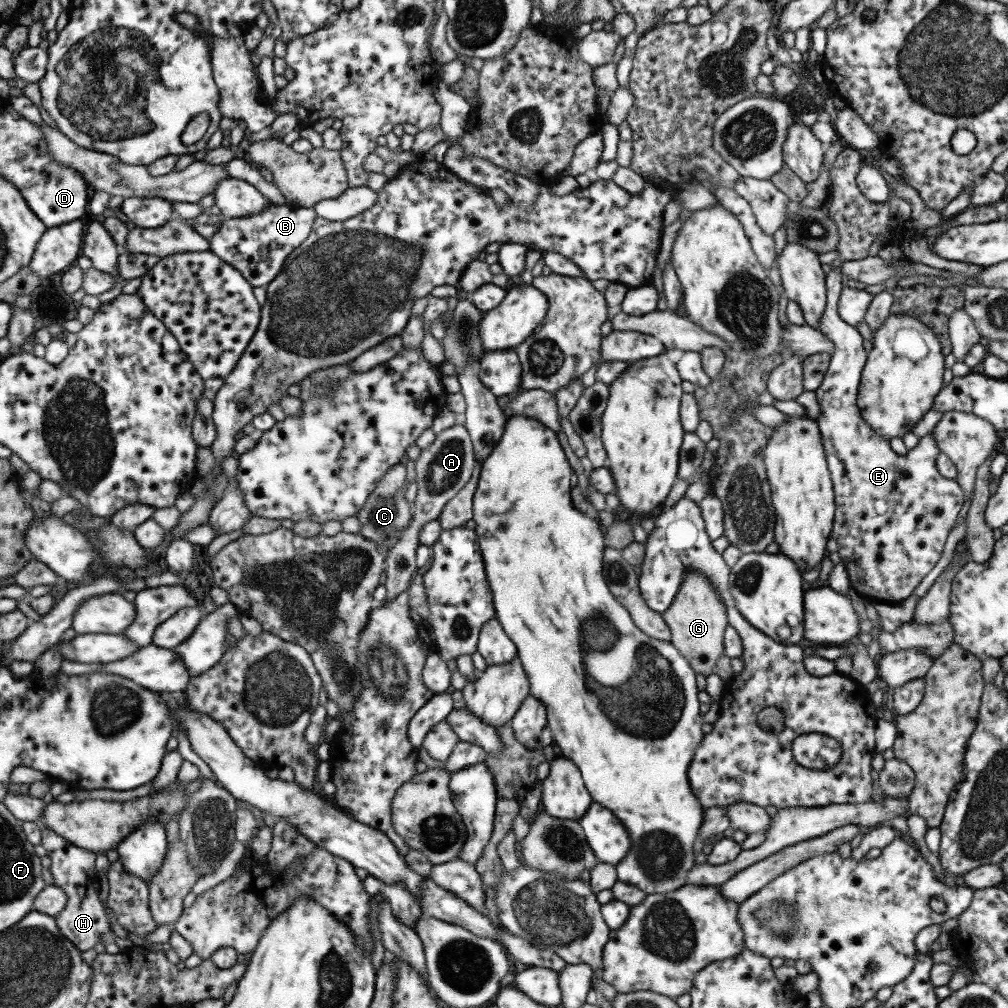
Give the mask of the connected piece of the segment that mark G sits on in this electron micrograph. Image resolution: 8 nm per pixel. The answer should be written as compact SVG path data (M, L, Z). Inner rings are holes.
M687 568L681 577L682 584L675 599L660 615L669 629L670 643L687 660L694 673L707 677L713 674L715 662L723 654L723 634L728 625L725 605L719 601L711 584L708 584L707 576Z

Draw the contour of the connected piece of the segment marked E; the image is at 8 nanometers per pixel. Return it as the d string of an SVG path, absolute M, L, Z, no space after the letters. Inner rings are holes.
M831 265L831 270L825 274L825 286L826 286L826 302L825 309L823 309L823 315L819 317L819 332L823 336L827 336L829 340L833 343L833 355L830 356L830 361L825 371L825 376L821 380L821 384L813 392L815 397L817 397L817 403L819 403L819 415L817 416L817 427L819 427L819 433L821 433L821 445L823 445L823 451L825 452L825 461L828 471L830 472L830 480L832 483L832 490L834 493L834 518L832 519L832 526L830 529L830 538L833 538L837 543L837 554L841 558L841 563L844 564L848 581L850 583L850 588L857 593L861 598L867 598L868 600L878 600L880 602L887 602L889 604L899 604L901 601L912 595L913 590L921 582L921 579L933 566L935 562L939 560L941 556L941 550L943 550L943 544L945 544L945 538L952 530L953 523L957 520L959 516L959 511L961 506L963 506L964 495L963 490L959 487L959 484L955 480L948 480L946 477L940 476L938 471L935 469L935 460L939 454L937 449L937 444L931 432L927 432L925 436L921 436L916 444L915 448L909 450L906 457L897 456L889 446L889 439L879 435L879 432L873 431L869 424L863 421L861 413L859 413L859 408L855 406L857 402L857 386L859 384L861 369L866 361L865 349L862 346L863 339L857 329L851 326L837 315L837 301L840 295L840 290L842 289L841 282L843 276L840 273L840 268L833 267Z

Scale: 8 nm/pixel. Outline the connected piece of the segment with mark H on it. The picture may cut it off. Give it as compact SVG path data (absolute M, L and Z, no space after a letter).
M41 828L41 846L50 858L50 873L53 885L65 891L67 902L65 908L52 919L54 930L59 932L77 951L83 952L93 949L97 942L108 946L116 938L111 931L111 924L107 920L103 909L103 900L99 900L99 876L95 871L95 853L84 848L76 847L62 836L47 828Z

